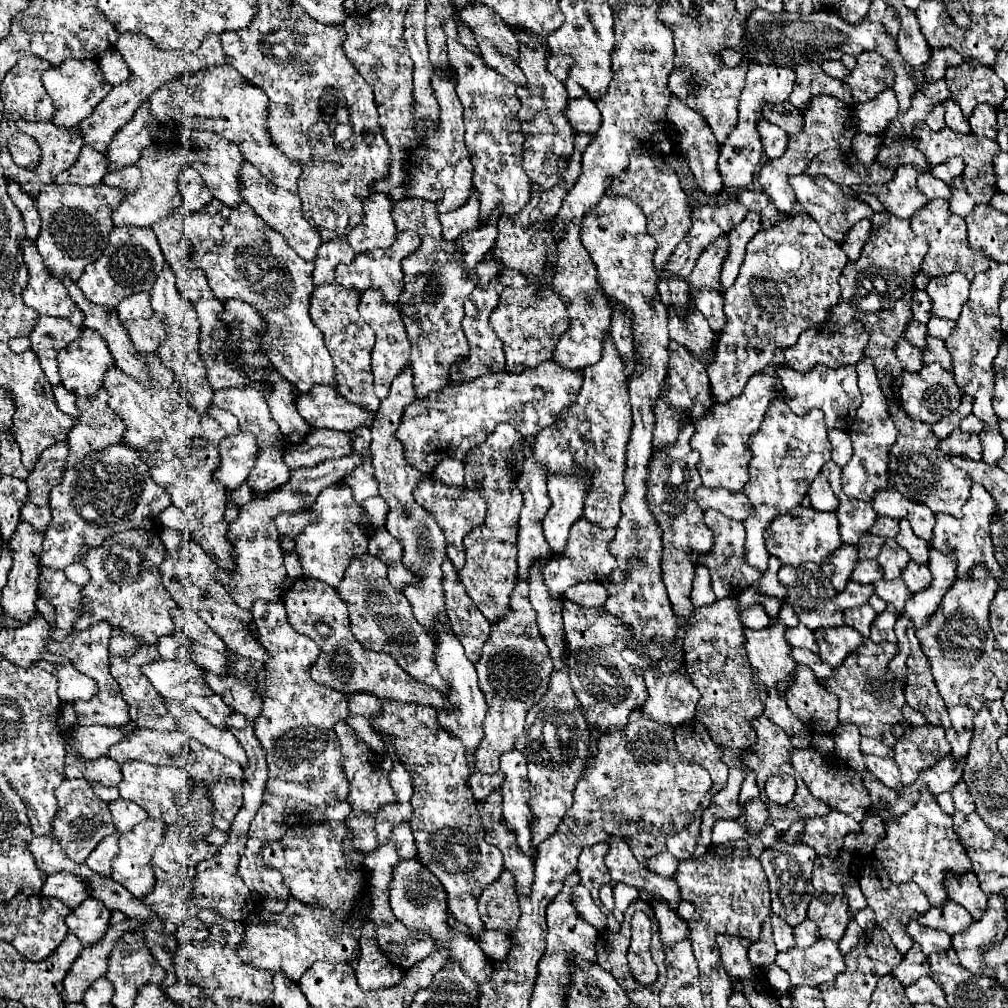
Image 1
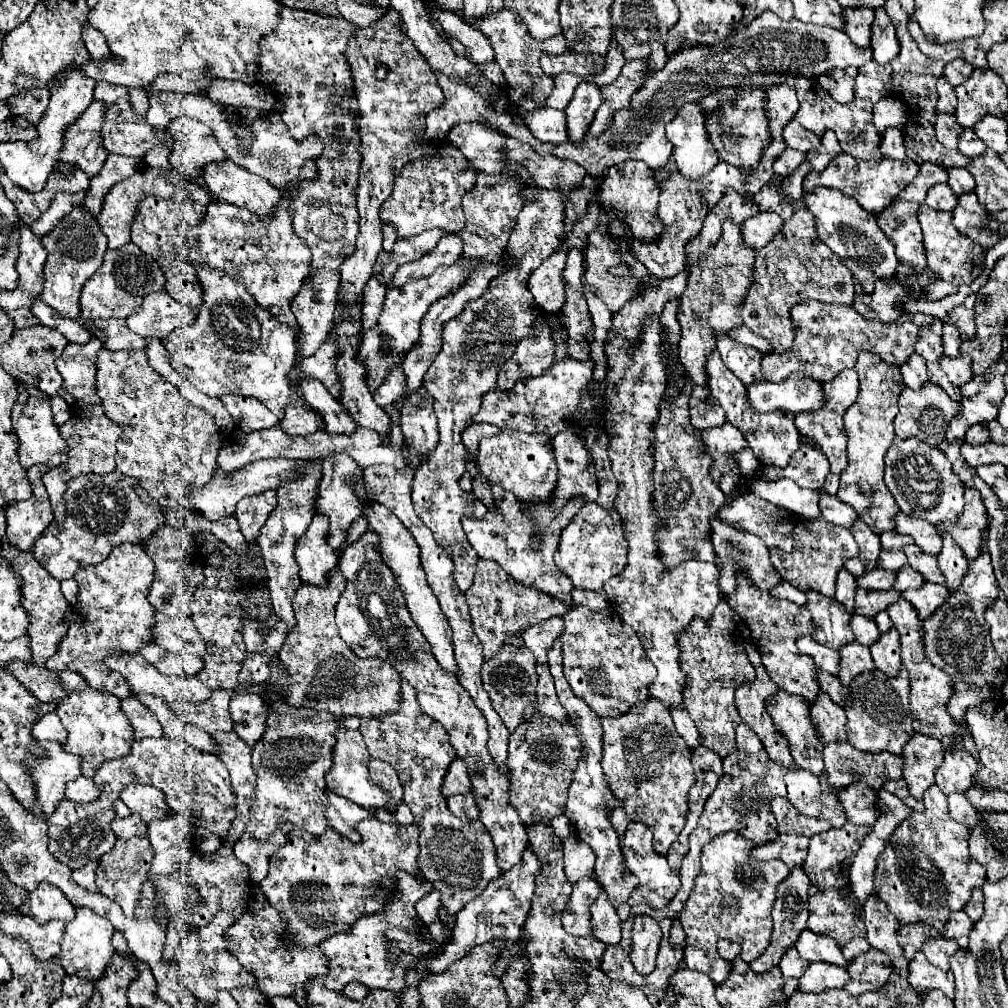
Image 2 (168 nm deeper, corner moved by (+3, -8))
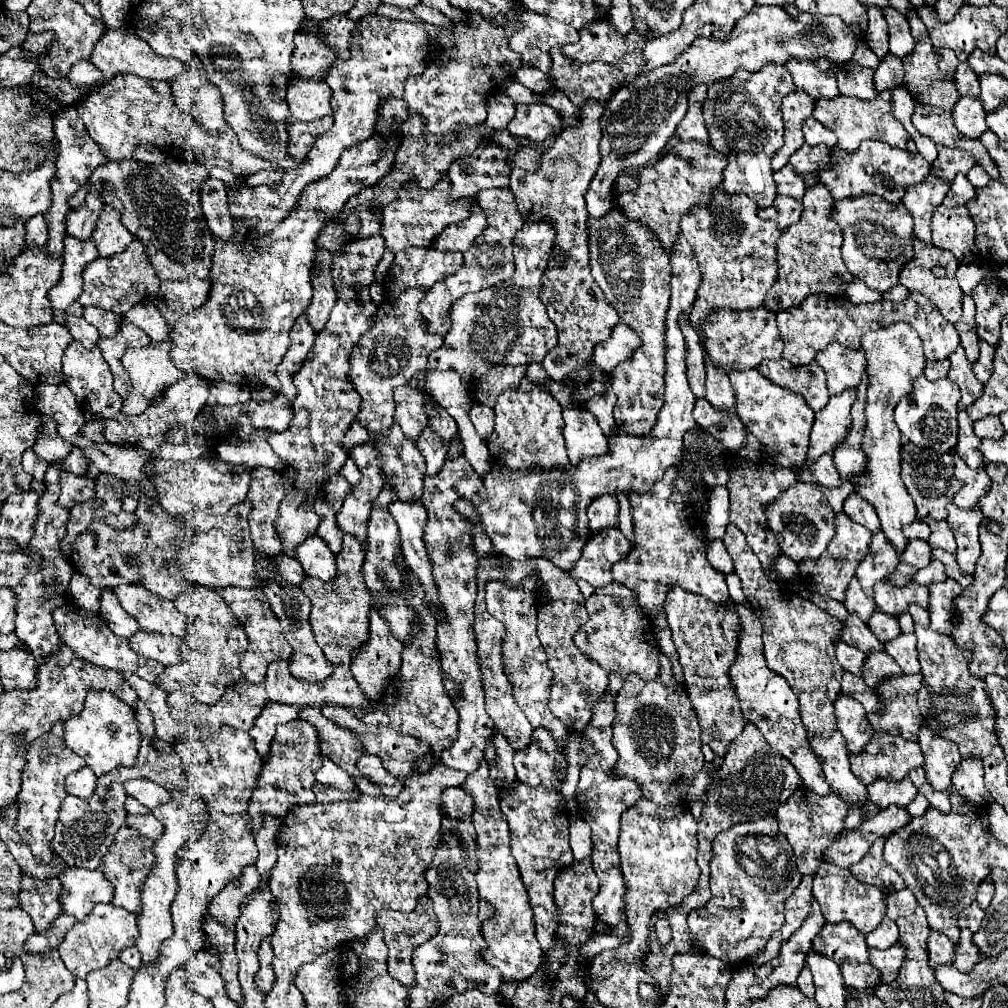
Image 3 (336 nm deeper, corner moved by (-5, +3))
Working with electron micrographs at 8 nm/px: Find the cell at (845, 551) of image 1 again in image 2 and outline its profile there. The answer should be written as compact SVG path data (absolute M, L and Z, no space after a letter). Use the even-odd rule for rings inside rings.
M842 568L840 574L838 574L834 598L846 608L848 614L854 614L854 594L856 594L856 578L852 578L852 576Z

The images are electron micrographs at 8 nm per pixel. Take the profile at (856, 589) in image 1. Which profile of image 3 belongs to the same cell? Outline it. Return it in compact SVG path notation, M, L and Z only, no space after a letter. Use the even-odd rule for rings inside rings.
M916 581L908 583L908 587L892 587L890 583L876 583L874 591L876 607L888 615L900 615L908 611L908 605L928 607L928 587L918 585Z

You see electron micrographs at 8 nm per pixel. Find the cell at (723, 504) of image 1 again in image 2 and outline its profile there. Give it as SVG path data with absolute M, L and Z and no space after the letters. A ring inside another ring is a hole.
M742 494L732 504L726 504L718 518L726 524L738 524L742 530L760 536L766 546L780 548L784 552L792 552L792 530L800 522L800 516L756 498L754 494Z

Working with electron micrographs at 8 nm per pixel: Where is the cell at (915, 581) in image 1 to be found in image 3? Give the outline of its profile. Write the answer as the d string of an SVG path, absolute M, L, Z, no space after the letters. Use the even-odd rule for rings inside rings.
M946 579L944 583L936 583L930 589L930 627L944 635L950 635L954 625L954 607L952 601L962 593L962 587L954 579Z

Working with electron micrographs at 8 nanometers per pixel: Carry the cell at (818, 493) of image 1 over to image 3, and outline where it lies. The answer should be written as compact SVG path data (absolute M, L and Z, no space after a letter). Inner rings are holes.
M850 493L848 499L844 501L844 513L852 521L868 527L872 533L876 533L880 529L880 521L878 521L878 515L876 515L874 507L868 501L864 501L860 495L856 495L856 493Z

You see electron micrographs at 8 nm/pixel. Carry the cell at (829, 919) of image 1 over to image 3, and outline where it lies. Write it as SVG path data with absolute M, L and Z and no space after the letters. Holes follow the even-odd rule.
M822 863L814 875L812 895L820 903L822 915L828 923L850 921L862 935L868 935L870 931L874 931L878 923L884 919L884 893L878 887L860 883L858 879L854 879L854 875L848 869Z

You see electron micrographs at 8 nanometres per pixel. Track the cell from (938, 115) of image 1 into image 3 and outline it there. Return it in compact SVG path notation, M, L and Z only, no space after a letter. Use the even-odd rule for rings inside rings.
M960 97L960 101L952 109L954 127L968 139L974 139L988 129L984 119L986 119L986 111L982 109L982 103L974 97Z

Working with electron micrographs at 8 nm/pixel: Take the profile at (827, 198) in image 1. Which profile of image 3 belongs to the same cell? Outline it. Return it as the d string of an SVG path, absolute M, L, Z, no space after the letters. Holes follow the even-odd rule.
M860 195L856 199L834 201L832 219L844 235L842 259L852 275L864 281L868 287L886 293L898 283L898 273L904 263L908 263L912 253L912 217L908 211L898 205L888 205L876 195Z

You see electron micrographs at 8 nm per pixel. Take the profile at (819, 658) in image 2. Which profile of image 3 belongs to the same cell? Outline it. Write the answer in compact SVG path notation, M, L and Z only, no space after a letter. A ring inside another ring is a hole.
M836 641L836 659L840 661L840 665L846 671L850 671L854 675L860 675L860 667L864 663L864 657L866 655L862 651L858 651L856 647L846 645L844 641Z

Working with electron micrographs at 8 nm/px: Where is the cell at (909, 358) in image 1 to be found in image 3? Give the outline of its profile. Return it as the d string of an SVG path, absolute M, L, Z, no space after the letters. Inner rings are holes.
M942 359L942 361L932 361L932 363L926 363L924 375L926 375L930 381L936 381L936 379L946 377L948 367L950 367L950 361L948 361L948 359Z

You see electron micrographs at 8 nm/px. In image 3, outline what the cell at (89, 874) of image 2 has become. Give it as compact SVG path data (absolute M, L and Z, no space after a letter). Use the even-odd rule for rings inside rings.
M70 867L60 875L64 885L62 895L62 911L74 915L82 921L94 907L94 903L110 903L112 901L112 883L104 877L100 869L80 869Z

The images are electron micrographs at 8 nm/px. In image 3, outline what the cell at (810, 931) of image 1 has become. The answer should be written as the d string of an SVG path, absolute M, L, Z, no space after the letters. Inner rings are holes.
M826 923L820 935L812 941L812 949L828 955L838 965L844 959L854 959L858 963L868 963L868 945L864 935L858 933L852 923Z

